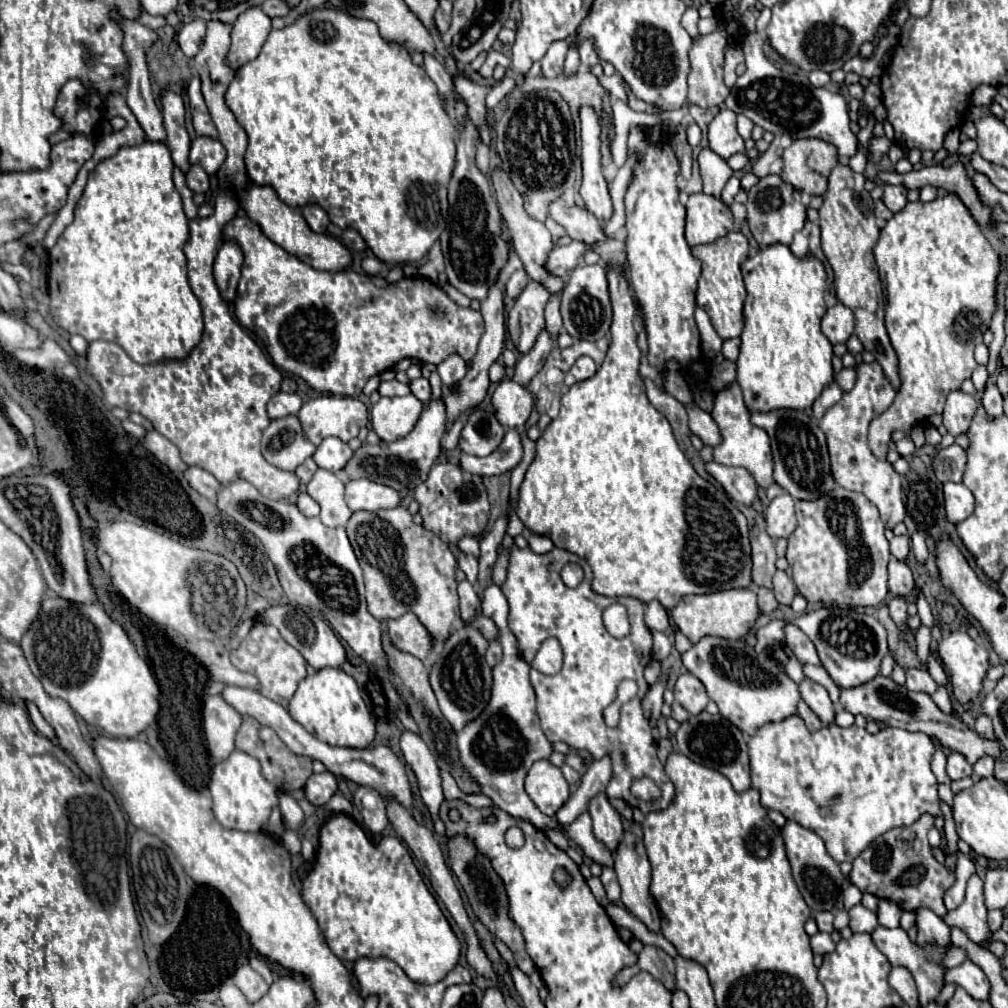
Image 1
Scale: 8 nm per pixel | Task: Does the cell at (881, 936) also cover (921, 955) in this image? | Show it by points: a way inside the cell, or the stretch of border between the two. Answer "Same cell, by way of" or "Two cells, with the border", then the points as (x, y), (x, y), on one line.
Same cell, by way of (882, 935)

